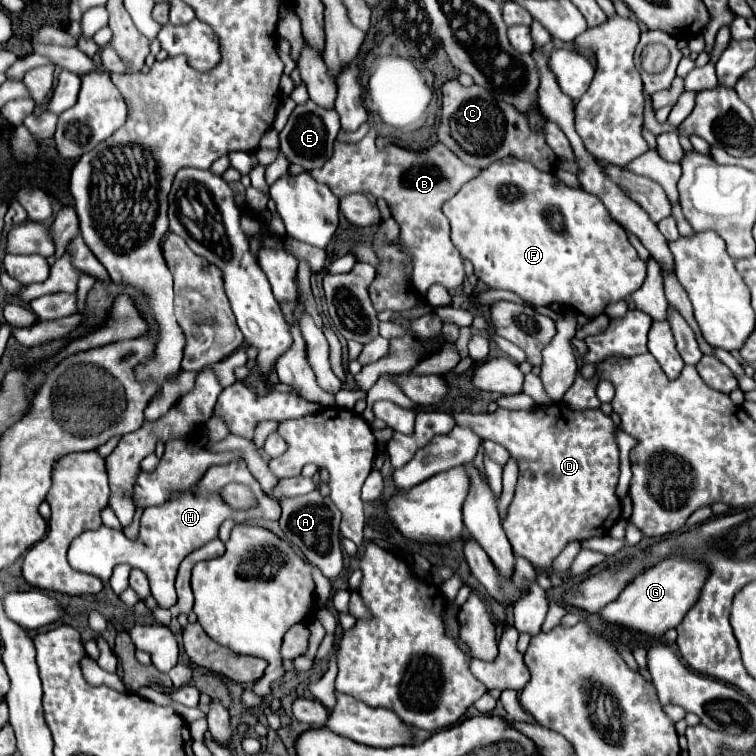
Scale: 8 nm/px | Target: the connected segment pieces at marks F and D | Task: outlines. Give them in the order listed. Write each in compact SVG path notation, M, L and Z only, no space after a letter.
M507 157L507 159L499 159L495 163L491 163L487 169L483 169L477 177L473 177L471 181L467 181L455 197L451 197L445 205L443 205L443 213L447 215L447 219L451 221L451 239L453 239L453 245L459 249L459 253L469 259L473 263L473 269L475 269L475 275L479 277L481 283L485 283L487 287L493 287L493 289L507 289L507 291L513 291L517 295L521 295L523 299L535 303L535 305L553 305L553 303L559 303L559 305L567 305L567 307L573 307L575 311L587 315L587 317L597 317L605 311L605 307L609 303L617 303L621 299L627 299L631 293L635 293L645 277L647 277L647 265L641 261L641 257L637 255L637 251L633 249L633 245L629 243L625 231L621 225L617 225L611 215L607 213L605 205L591 193L585 193L583 189L573 189L573 187L567 187L565 183L561 183L557 177L553 177L551 173L543 173L539 169L535 169L531 163L527 161L521 161L517 157Z
M557 403L553 409L537 405L533 411L497 409L487 415L455 413L453 417L457 425L471 423L481 439L503 445L517 461L519 481L503 527L513 549L535 567L547 571L569 541L607 535L621 519L621 501L615 495L619 481L615 423L601 409L577 411Z

